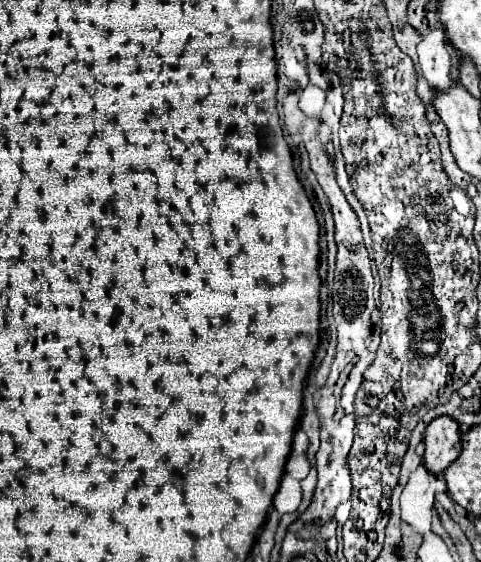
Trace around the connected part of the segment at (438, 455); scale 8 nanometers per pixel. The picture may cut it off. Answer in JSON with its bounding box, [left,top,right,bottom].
[424,415,460,475]

